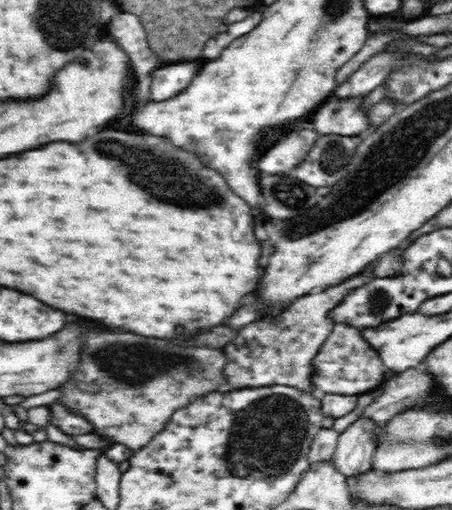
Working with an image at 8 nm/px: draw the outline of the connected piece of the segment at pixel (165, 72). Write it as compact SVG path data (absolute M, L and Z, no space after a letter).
M177 62L162 64L156 68L150 78L150 100L162 102L183 92L199 71L201 62Z

